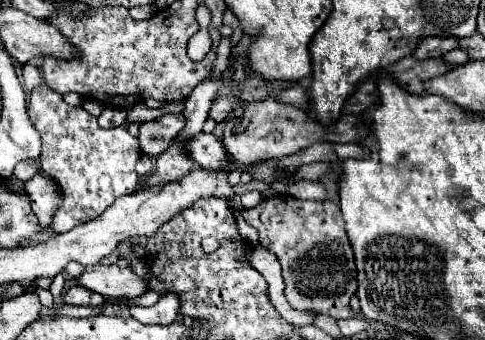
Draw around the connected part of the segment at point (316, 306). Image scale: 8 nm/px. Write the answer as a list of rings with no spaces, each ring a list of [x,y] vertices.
[[[289,194],[263,198],[255,208],[243,210],[243,218],[259,234],[257,242],[279,258],[285,298],[295,310],[351,318],[349,298],[357,290],[353,250],[343,228],[343,216],[335,202],[309,202]]]

